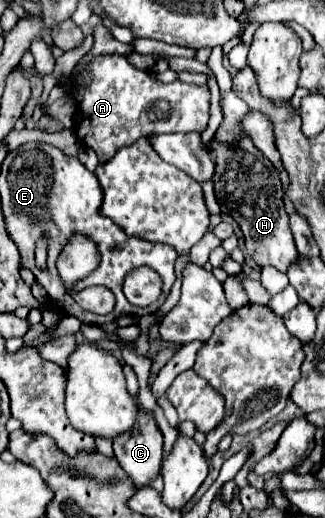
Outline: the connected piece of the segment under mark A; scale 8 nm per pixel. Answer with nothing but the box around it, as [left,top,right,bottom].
[78,55,208,163]

